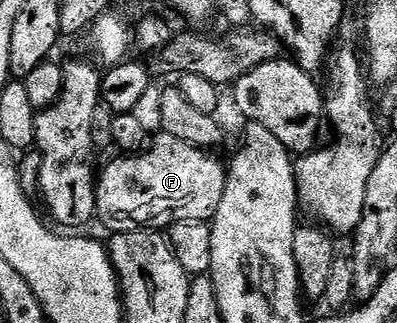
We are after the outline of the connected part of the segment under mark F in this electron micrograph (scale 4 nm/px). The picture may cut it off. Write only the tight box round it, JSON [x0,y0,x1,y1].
[96,133,228,233]

